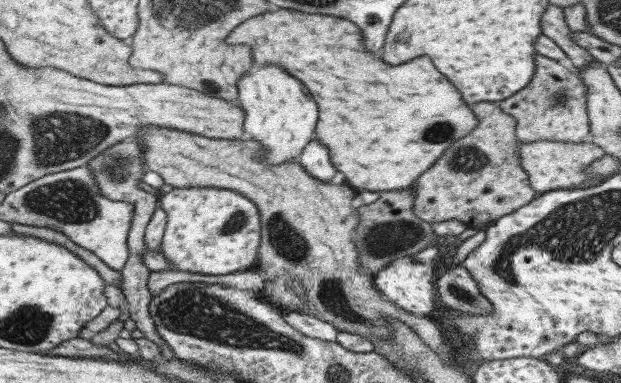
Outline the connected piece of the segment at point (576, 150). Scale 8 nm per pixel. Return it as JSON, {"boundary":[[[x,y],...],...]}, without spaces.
{"boundary":[[[539,140],[534,142],[518,142],[519,165],[526,172],[529,185],[538,194],[550,189],[577,189],[588,187],[598,182],[596,178],[588,176],[585,170],[591,162],[598,160],[605,153],[600,146],[592,142],[562,142],[553,140]]]}

